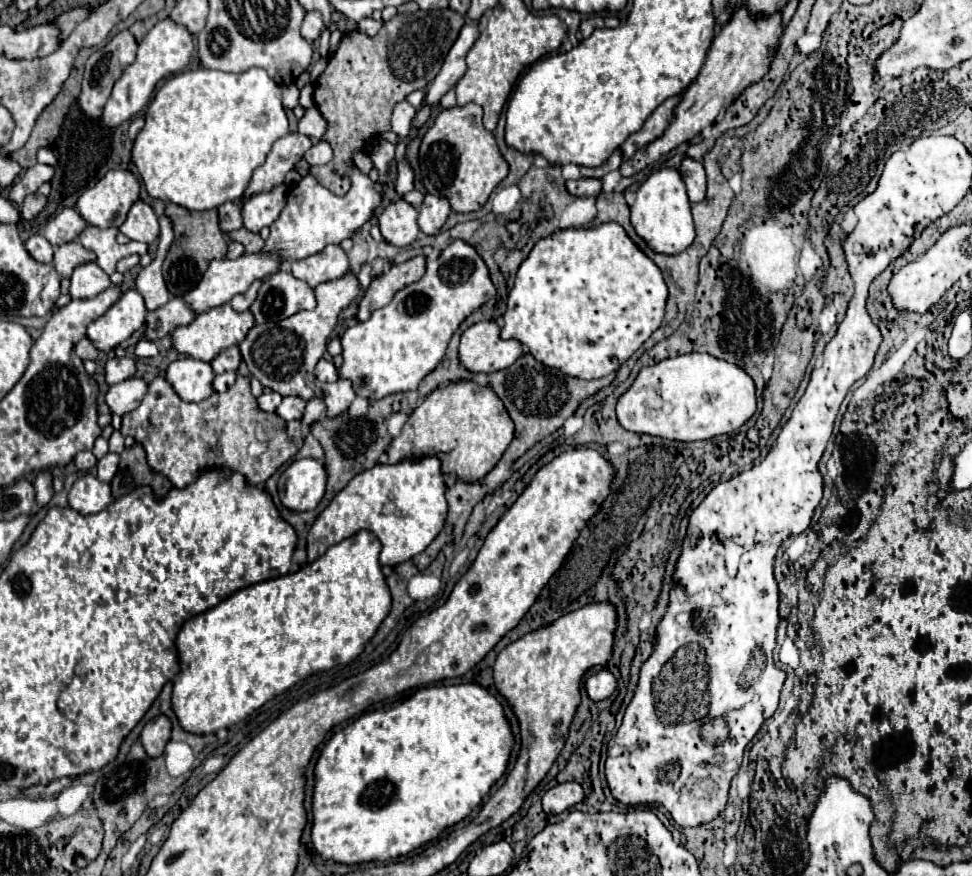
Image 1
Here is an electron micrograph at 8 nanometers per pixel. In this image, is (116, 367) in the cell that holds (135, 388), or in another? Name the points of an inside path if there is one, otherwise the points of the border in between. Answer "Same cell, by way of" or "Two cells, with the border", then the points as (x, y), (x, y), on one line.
Two cells, with the border (109, 386), (113, 386), (113, 384), (118, 384), (119, 382), (123, 382), (123, 380), (128, 380), (129, 378), (134, 378), (138, 375)

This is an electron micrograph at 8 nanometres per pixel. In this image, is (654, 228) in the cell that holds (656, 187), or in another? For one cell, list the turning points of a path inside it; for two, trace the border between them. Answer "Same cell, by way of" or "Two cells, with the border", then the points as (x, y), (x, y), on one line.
Same cell, by way of (656, 208)

